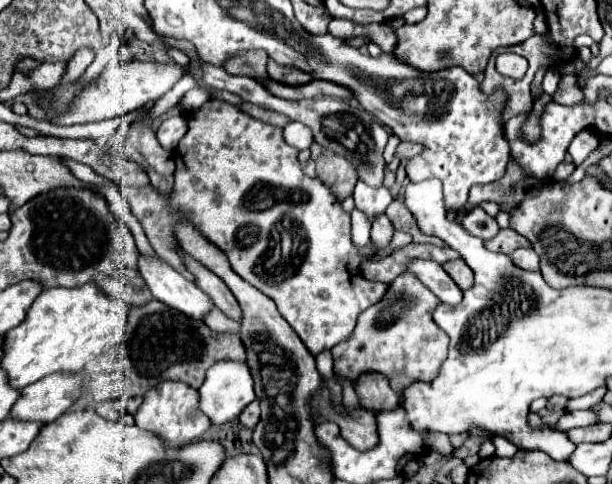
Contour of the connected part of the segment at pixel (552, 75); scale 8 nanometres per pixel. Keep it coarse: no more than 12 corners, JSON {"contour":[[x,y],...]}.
{"contour":[[545,72],[542,87],[544,93],[554,94],[558,88],[560,72]]}

